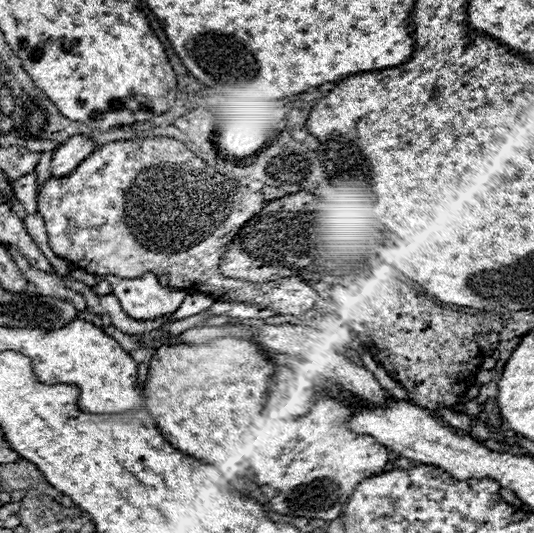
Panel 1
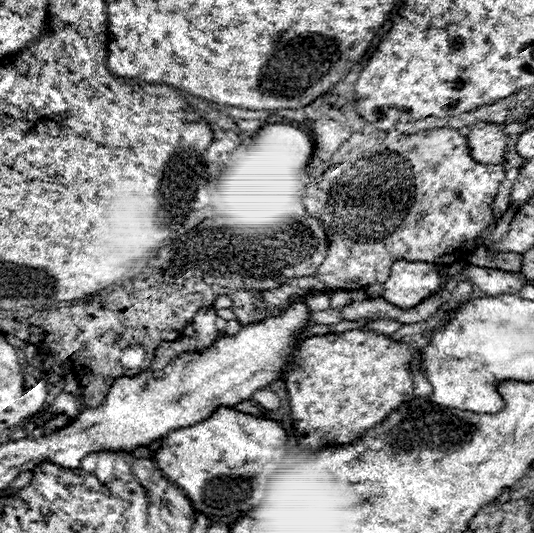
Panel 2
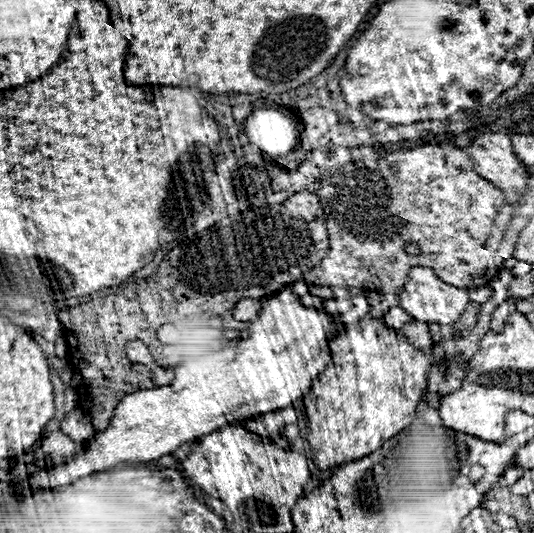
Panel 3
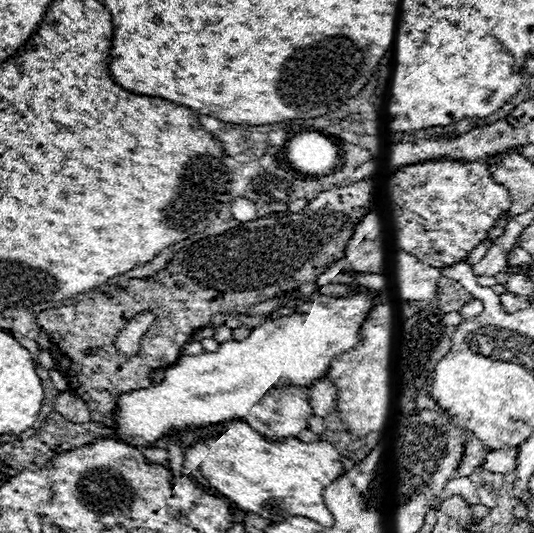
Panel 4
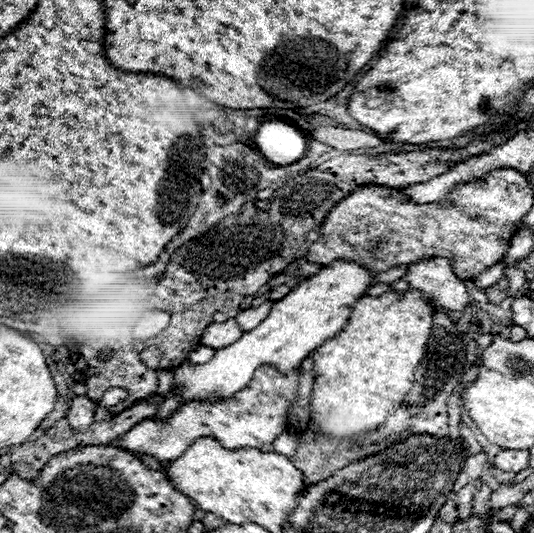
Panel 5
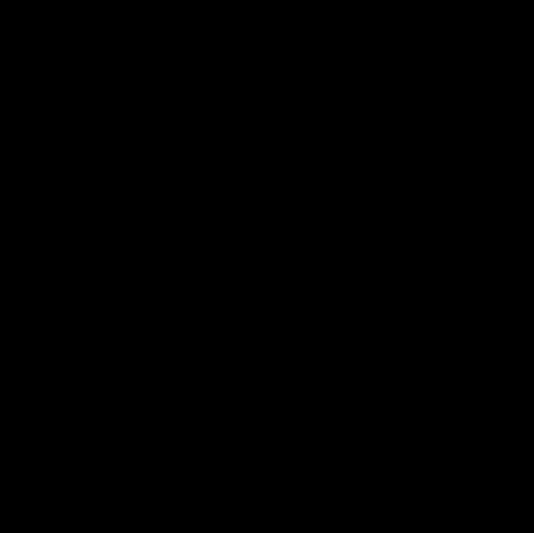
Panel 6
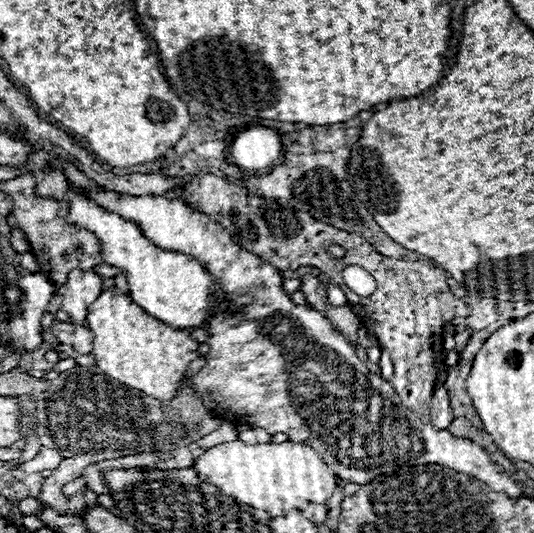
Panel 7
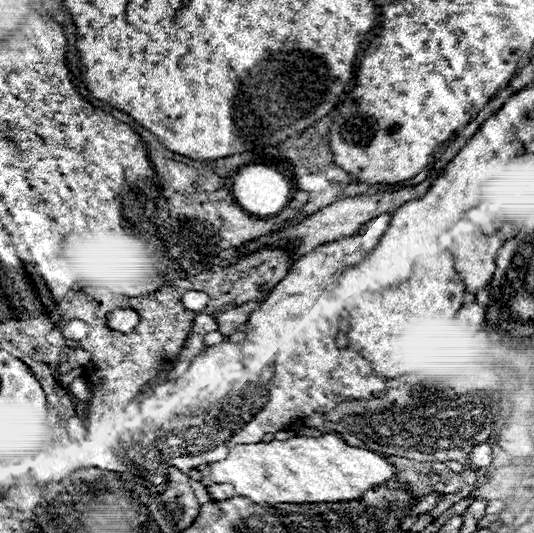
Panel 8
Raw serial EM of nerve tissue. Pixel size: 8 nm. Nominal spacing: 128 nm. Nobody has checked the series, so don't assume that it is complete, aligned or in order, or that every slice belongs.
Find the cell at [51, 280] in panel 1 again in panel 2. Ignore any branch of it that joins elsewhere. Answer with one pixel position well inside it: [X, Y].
[528, 225]

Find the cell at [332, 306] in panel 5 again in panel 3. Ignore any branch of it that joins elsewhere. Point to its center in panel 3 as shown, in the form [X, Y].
[274, 363]

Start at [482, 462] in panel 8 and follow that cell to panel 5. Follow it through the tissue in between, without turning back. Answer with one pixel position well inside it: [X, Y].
[508, 461]

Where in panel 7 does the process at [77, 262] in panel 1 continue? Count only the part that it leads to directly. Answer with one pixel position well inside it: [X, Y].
[58, 246]

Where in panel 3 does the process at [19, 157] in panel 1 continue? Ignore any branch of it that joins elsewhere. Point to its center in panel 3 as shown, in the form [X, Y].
[528, 149]

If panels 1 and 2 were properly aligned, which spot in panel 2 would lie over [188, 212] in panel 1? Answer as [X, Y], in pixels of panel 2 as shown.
[357, 204]

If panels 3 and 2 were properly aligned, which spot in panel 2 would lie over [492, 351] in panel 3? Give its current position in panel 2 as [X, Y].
[490, 330]

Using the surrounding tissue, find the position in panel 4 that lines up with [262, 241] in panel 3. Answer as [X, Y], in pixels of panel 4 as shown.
[278, 245]

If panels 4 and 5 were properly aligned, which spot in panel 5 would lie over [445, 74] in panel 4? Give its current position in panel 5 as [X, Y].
[458, 80]

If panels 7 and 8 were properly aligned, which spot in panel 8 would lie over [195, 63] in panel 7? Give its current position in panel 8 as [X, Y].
[316, 76]

